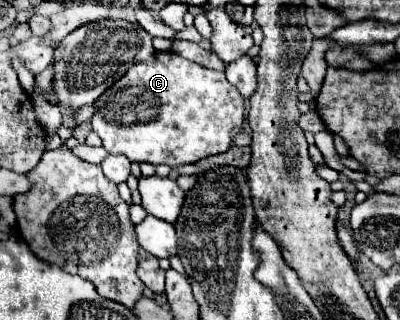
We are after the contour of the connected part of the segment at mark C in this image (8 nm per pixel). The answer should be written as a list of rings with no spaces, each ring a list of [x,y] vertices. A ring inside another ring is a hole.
[[[155,52],[151,58],[143,60],[143,62],[137,62],[119,82],[115,82],[115,86],[107,88],[103,92],[103,96],[99,96],[95,100],[95,114],[93,114],[93,120],[91,120],[91,128],[93,132],[103,140],[103,148],[109,152],[109,154],[123,154],[127,156],[131,162],[137,162],[137,164],[167,164],[167,166],[181,166],[181,164],[193,164],[201,158],[207,158],[211,154],[221,154],[221,152],[227,152],[229,146],[231,146],[231,132],[235,128],[241,128],[241,122],[243,122],[243,116],[245,116],[245,104],[243,104],[243,96],[239,94],[239,90],[235,90],[235,86],[231,86],[225,78],[225,72],[217,72],[217,70],[209,70],[201,64],[195,64],[175,52]]]

